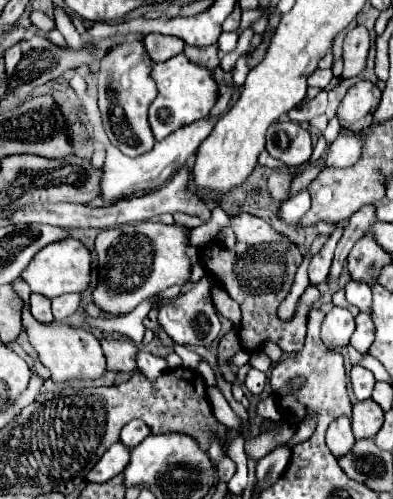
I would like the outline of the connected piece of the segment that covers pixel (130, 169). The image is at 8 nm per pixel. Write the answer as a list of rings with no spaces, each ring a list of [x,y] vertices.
[[[217,116],[191,122],[191,126],[183,126],[183,130],[175,130],[175,134],[169,134],[165,140],[155,142],[155,148],[151,152],[137,156],[137,158],[129,158],[121,150],[117,150],[113,144],[107,144],[107,158],[103,164],[103,180],[101,180],[101,196],[113,200],[113,198],[119,198],[121,194],[133,194],[137,190],[155,190],[163,186],[195,154],[197,146],[211,134],[215,122],[217,122]]]

